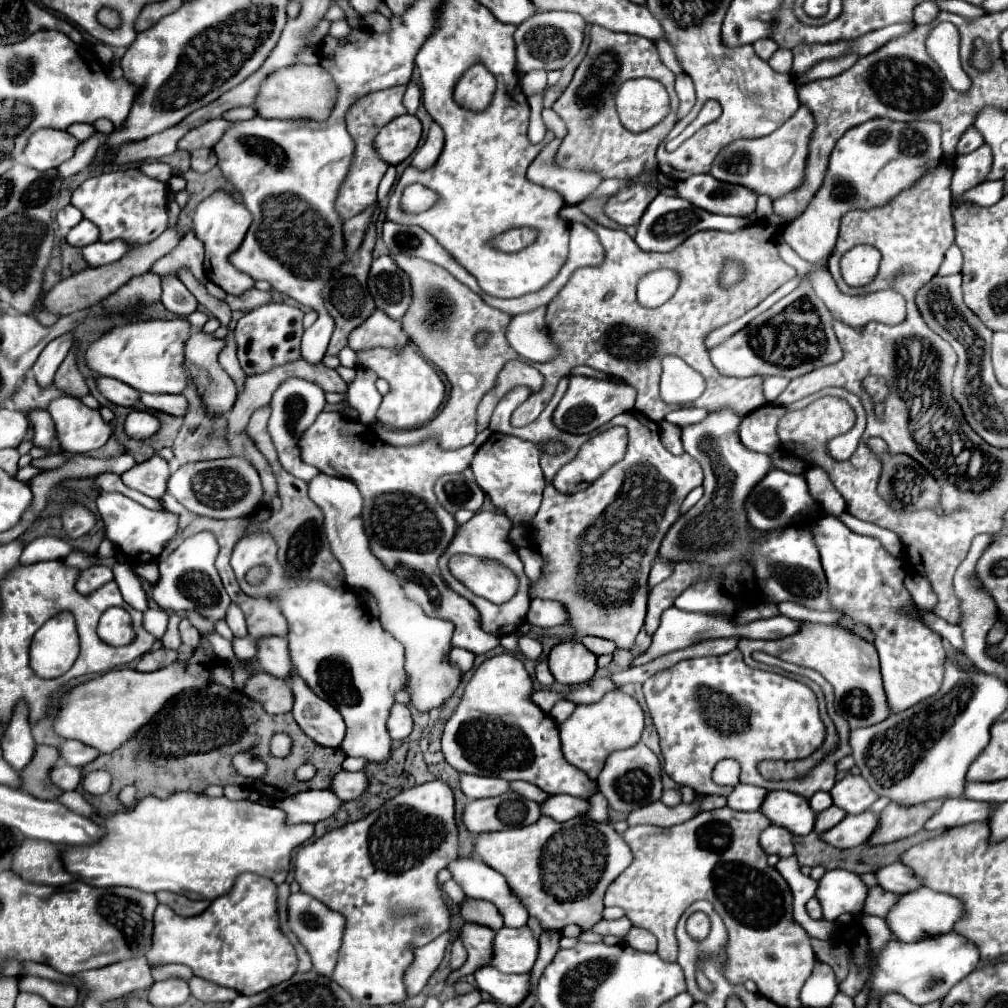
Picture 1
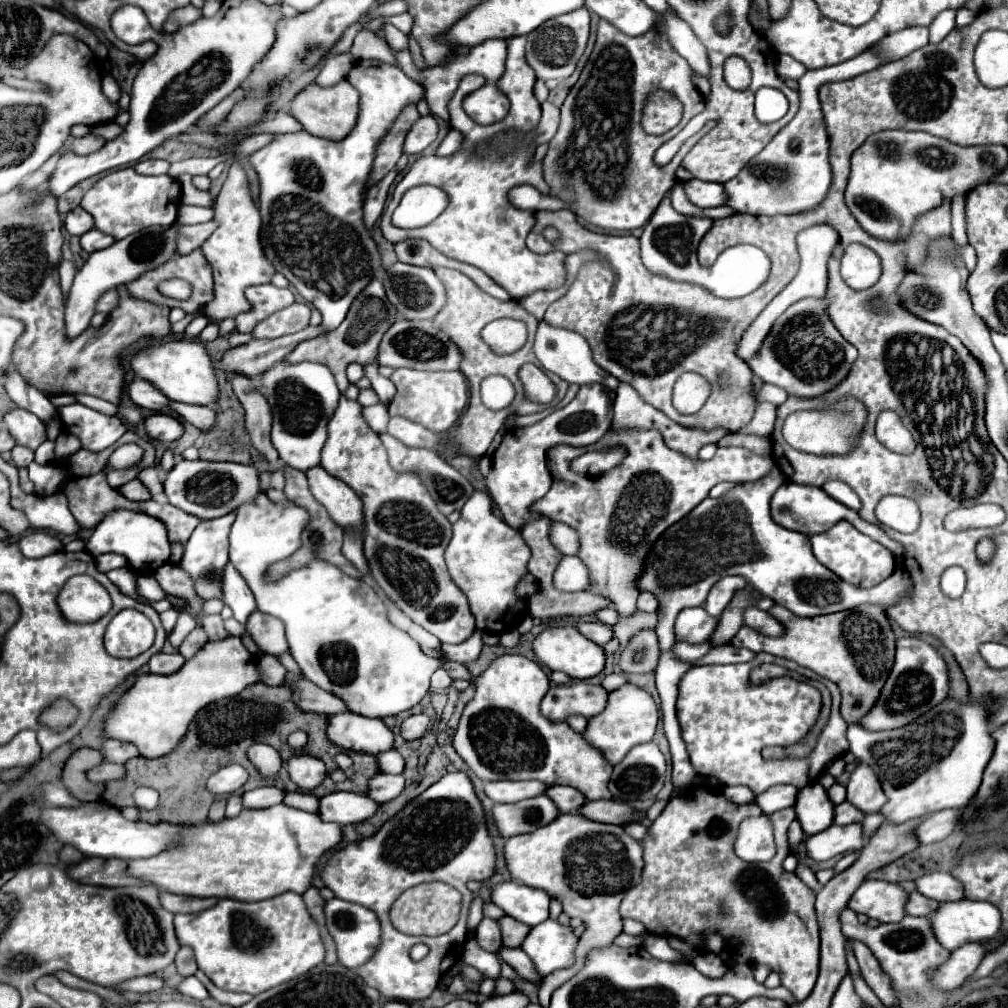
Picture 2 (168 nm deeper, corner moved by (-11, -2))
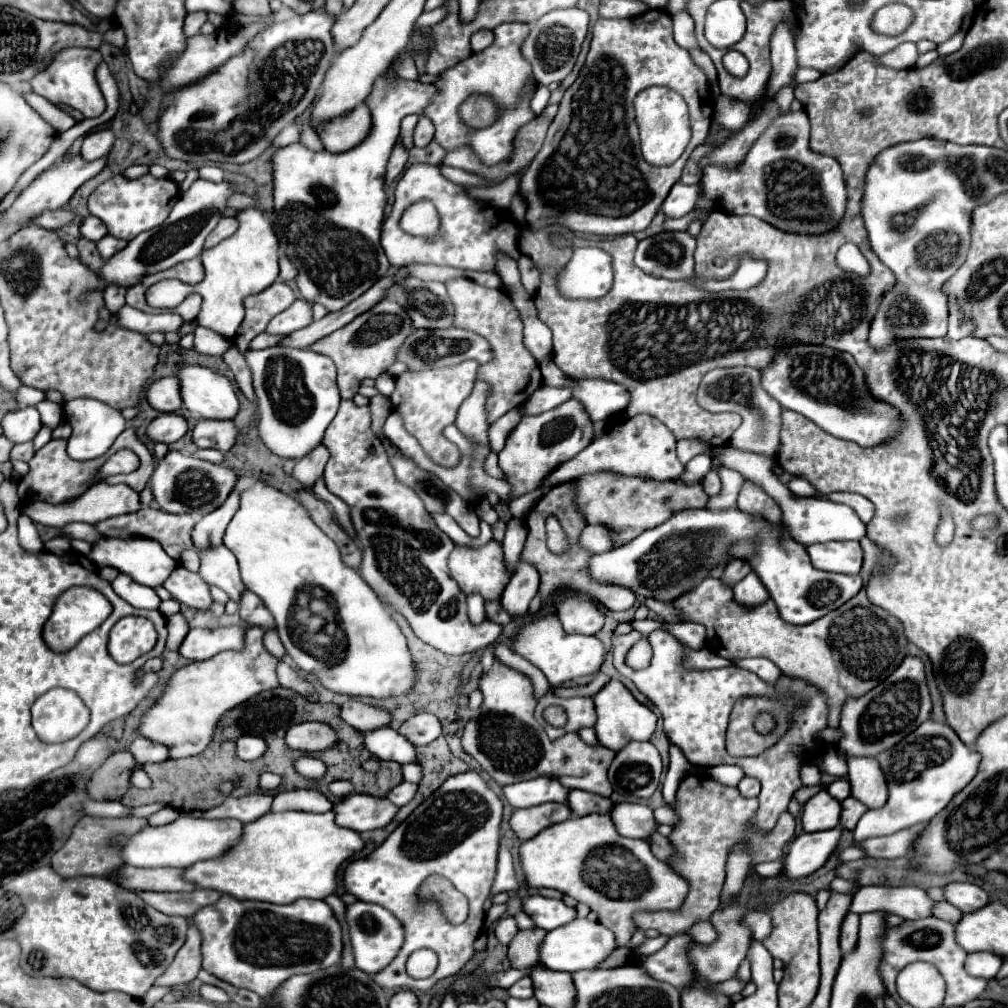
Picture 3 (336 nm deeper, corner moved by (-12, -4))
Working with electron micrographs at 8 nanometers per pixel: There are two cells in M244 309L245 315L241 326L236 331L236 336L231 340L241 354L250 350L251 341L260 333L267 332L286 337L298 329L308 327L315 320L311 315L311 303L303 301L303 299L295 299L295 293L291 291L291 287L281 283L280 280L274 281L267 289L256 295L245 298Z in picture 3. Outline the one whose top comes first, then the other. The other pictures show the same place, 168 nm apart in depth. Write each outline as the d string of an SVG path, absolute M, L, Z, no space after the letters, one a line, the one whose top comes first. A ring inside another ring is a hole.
M274 281L267 289L244 300L245 315L236 336L231 342L241 354L250 350L250 343L260 333L266 332L266 327L275 315L288 309L295 301L295 293L289 285Z
M295 299L288 309L278 313L269 321L266 332L286 337L298 329L308 327L313 320L315 319L311 315L311 303Z

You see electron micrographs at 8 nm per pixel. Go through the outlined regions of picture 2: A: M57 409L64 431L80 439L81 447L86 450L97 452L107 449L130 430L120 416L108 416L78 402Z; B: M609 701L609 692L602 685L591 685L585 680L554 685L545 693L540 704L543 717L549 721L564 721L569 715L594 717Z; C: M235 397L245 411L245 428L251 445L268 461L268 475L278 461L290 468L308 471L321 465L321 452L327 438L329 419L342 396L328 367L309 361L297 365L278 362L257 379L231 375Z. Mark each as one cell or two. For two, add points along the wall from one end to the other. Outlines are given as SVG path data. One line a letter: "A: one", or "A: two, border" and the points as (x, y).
A: one
B: one
C: two, border (256, 379), (257, 389), (265, 397), (271, 409), (270, 440), (280, 459)

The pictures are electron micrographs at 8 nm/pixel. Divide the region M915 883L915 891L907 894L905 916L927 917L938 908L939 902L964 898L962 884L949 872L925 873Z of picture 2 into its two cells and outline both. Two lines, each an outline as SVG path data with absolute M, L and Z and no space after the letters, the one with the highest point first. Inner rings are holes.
M934 871L915 879L915 891L936 902L959 901L964 898L963 886L949 872Z
M916 891L907 894L905 903L905 916L927 917L938 908L939 902L929 899Z

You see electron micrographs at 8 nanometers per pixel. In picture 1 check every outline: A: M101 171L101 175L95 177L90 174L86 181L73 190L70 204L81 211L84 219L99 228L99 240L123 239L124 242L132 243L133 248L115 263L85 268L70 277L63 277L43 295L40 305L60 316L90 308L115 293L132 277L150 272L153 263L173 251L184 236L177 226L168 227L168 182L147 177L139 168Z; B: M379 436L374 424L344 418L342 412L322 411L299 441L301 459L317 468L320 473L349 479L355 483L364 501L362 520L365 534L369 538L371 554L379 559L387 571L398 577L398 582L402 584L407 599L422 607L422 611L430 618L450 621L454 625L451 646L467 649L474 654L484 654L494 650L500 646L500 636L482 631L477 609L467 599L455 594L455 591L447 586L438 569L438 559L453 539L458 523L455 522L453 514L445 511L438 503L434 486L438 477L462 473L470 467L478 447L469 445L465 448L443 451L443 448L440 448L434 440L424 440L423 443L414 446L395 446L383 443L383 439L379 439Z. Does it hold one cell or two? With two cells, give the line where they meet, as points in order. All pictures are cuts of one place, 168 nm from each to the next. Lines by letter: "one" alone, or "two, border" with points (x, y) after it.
A: two, border (168, 228), (148, 242), (133, 247)
B: one

